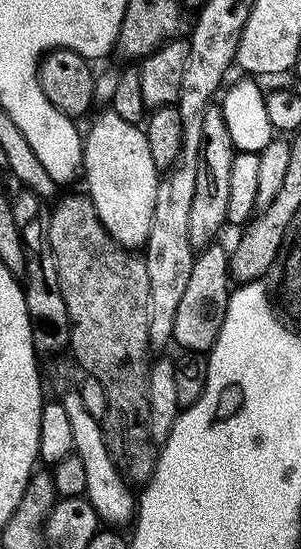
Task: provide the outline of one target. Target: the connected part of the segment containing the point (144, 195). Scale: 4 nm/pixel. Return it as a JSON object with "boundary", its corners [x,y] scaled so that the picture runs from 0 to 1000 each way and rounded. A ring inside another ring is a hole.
{"boundary":[[[339,199],[326,202],[329,209],[299,224],[299,233],[282,233],[279,259],[272,262],[272,311],[279,326],[286,319],[282,346],[299,357],[306,373],[319,381],[319,388],[332,395],[332,403],[359,417],[359,424],[375,432],[402,450],[422,454],[472,454],[482,452],[485,434],[492,432],[492,417],[505,410],[505,381],[518,373],[518,344],[525,342],[525,328],[532,324],[532,306],[518,301],[518,293],[505,286],[505,279],[492,279],[492,250],[482,237],[455,224],[429,224],[412,220],[399,211],[389,211],[369,199]]]}

